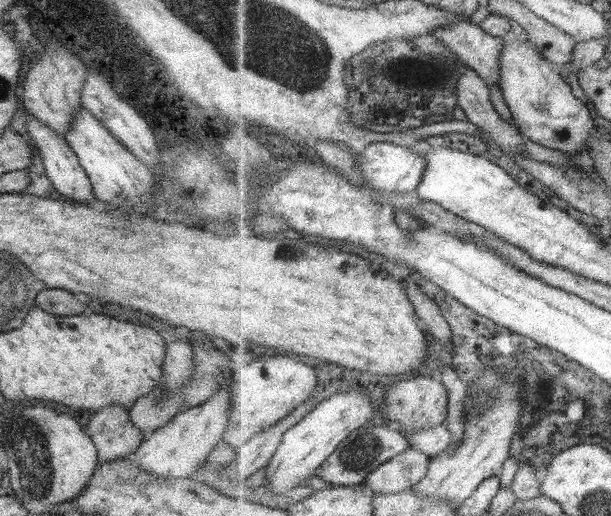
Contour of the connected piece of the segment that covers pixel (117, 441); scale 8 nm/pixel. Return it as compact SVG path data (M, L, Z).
M119 404L92 412L85 430L98 448L100 464L129 457L146 437L146 434L131 422L130 411Z

